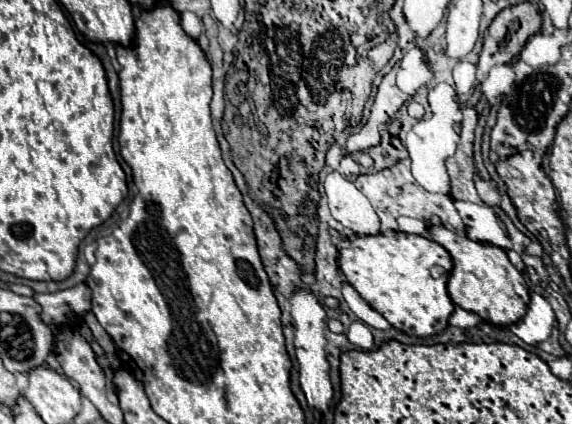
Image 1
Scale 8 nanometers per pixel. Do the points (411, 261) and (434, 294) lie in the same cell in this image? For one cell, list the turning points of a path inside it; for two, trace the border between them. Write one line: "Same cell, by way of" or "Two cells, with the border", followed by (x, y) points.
Same cell, by way of (416, 279)

